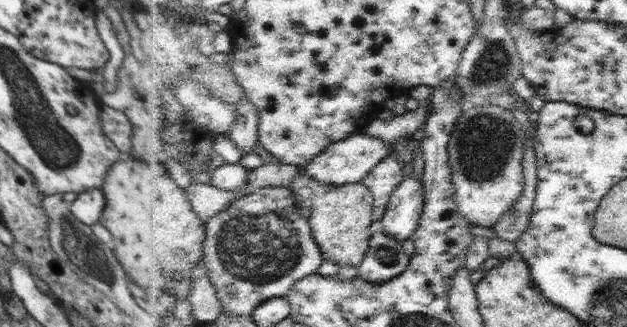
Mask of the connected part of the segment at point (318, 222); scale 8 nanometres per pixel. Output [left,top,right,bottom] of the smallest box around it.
[293,172,375,268]

